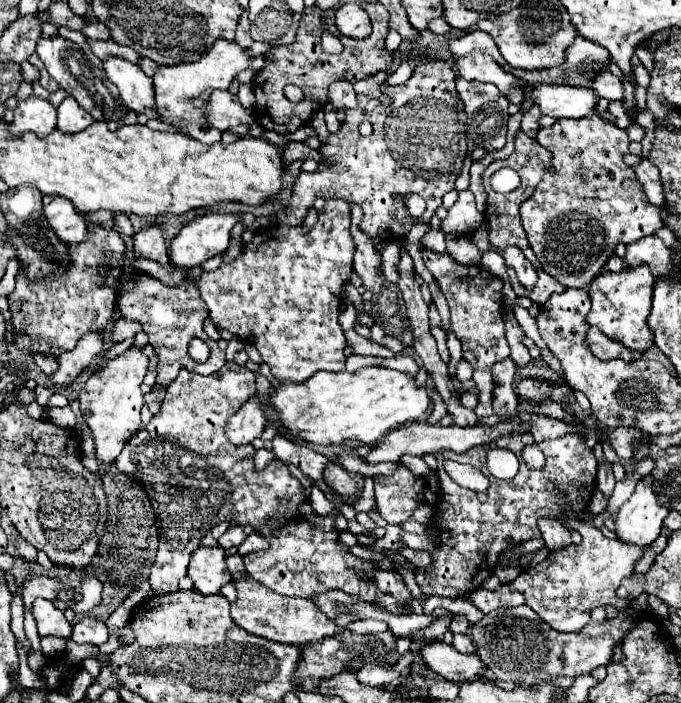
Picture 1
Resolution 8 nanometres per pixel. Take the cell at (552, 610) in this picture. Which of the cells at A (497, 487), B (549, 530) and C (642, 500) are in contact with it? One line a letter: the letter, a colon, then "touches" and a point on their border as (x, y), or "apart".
A: touches (570, 517)
B: touches (561, 547)
C: touches (633, 543)

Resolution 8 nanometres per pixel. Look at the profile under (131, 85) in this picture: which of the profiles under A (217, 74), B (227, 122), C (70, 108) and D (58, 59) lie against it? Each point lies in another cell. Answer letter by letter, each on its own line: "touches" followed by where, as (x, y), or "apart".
A: touches (153, 98)
B: apart
C: apart
D: touches (118, 92)

